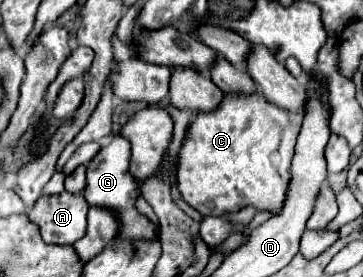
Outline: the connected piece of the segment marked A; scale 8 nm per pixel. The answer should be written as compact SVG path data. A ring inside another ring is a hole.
M61 192L55 196L41 196L29 212L41 228L41 238L47 244L73 244L85 234L87 210L81 194Z

